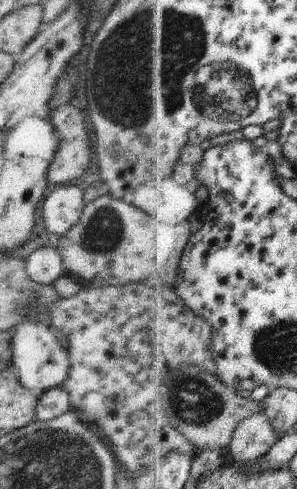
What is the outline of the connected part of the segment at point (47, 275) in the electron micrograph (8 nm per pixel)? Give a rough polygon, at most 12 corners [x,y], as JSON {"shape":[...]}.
{"shape":[[37,248],[25,261],[27,275],[41,285],[63,274],[58,248]]}

